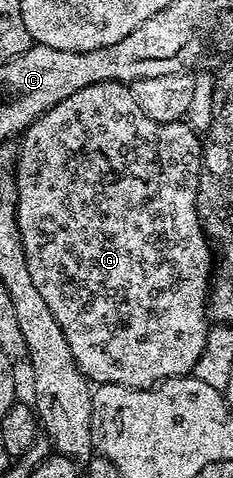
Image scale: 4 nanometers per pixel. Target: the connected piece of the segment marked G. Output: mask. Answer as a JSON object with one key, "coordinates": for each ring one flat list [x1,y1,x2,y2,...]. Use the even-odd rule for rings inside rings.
{"coordinates":[[115,81,87,85,87,89,71,93,71,97,59,101,59,105,43,113,43,117,35,120,20,136,17,157,17,224,21,234,21,248,27,257,27,269,31,273,31,281,35,281,35,289,39,289,43,301,47,301,47,309,55,313,55,321,59,321,67,345,71,345,71,353,78,369,94,384,114,383,138,389,156,387,166,379,188,376,200,355,205,352,205,342,211,328,207,304,211,276,215,271,215,251,201,228,194,200,177,199,177,166,200,156,202,146,198,132,188,122,151,121,151,117,139,109,139,101,135,101,128,86]]}

